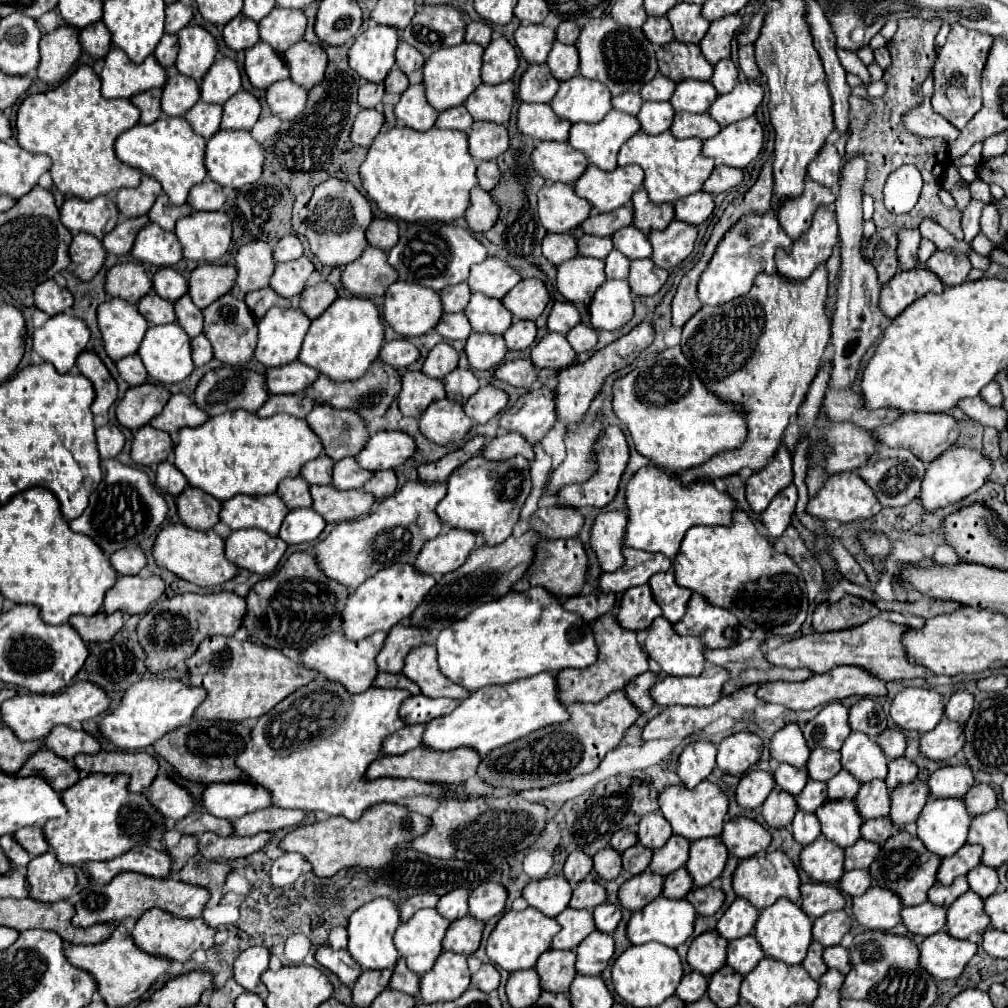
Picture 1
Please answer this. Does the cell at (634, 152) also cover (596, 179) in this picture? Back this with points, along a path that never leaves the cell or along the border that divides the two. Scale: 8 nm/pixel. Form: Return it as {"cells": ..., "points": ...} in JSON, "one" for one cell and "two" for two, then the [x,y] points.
{"cells":"two","points":[[618,167],[628,165],[640,166],[644,172],[644,180],[642,187]]}

